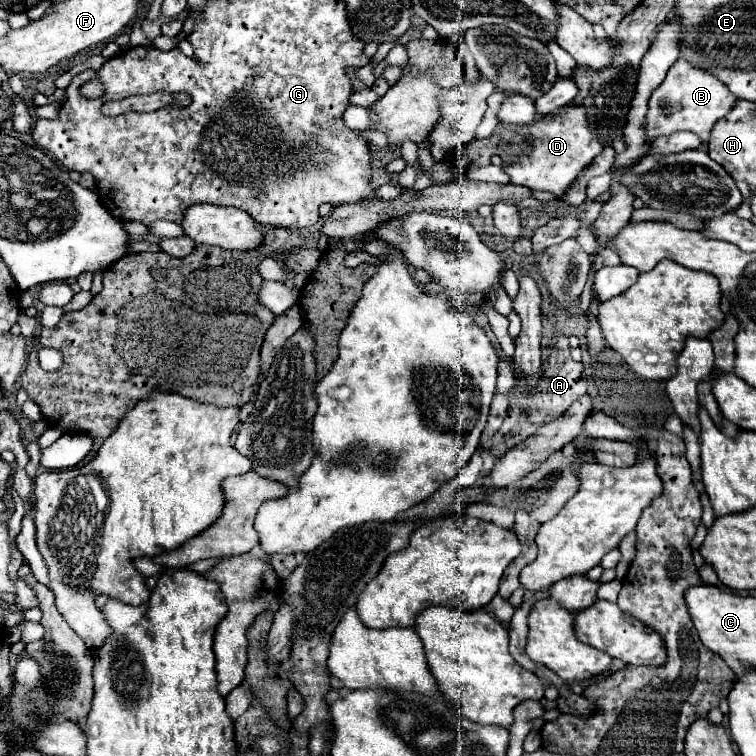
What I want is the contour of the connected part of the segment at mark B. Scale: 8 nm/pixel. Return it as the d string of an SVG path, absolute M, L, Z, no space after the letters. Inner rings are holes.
M679 58L669 68L665 82L661 82L661 86L653 92L649 100L647 136L655 138L661 134L673 134L673 132L687 130L687 132L697 134L703 142L707 142L711 128L715 126L717 120L721 120L735 106L735 100L737 98L729 92L729 88L725 88L725 84L717 76Z

